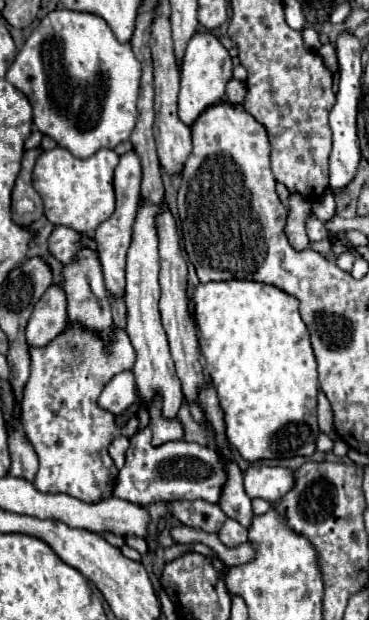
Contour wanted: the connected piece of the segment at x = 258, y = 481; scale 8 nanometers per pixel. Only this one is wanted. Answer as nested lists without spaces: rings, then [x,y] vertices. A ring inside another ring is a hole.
[[[250,467],[244,473],[244,487],[246,493],[254,499],[260,497],[268,503],[276,503],[294,487],[294,471],[288,467]]]

